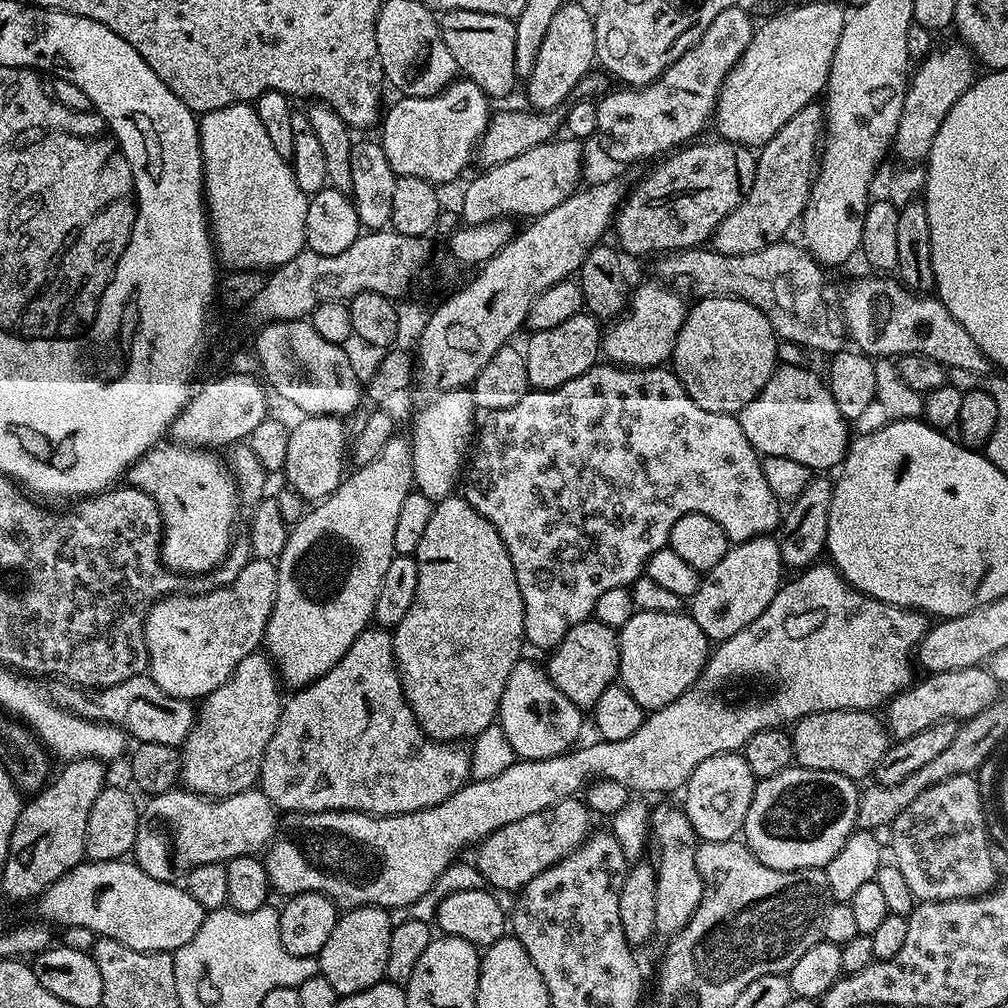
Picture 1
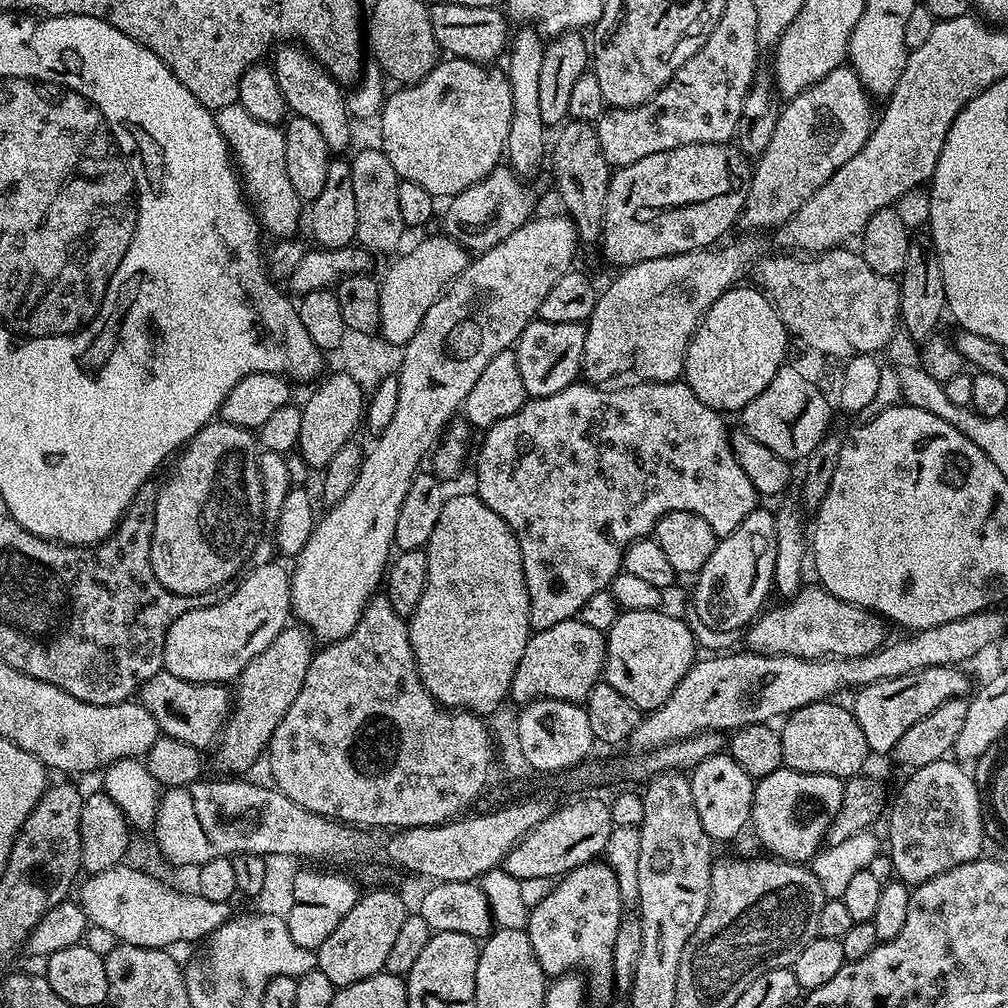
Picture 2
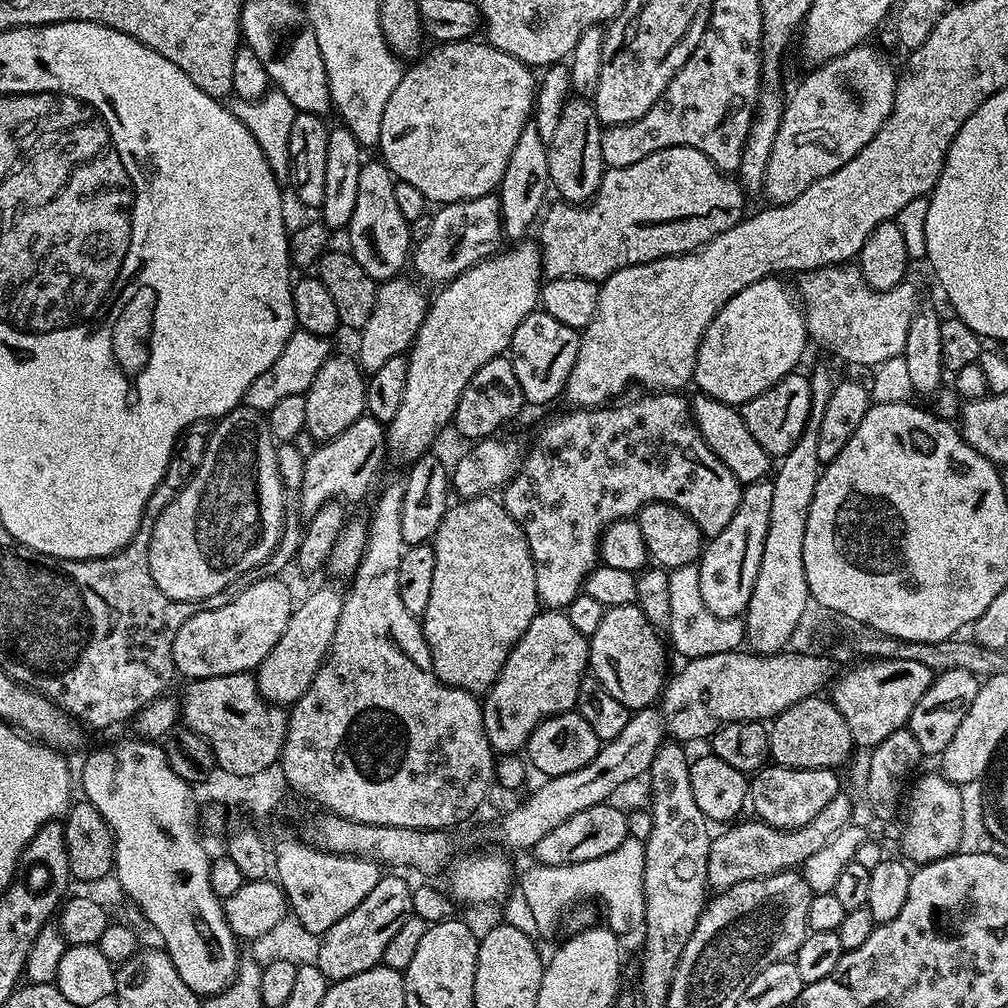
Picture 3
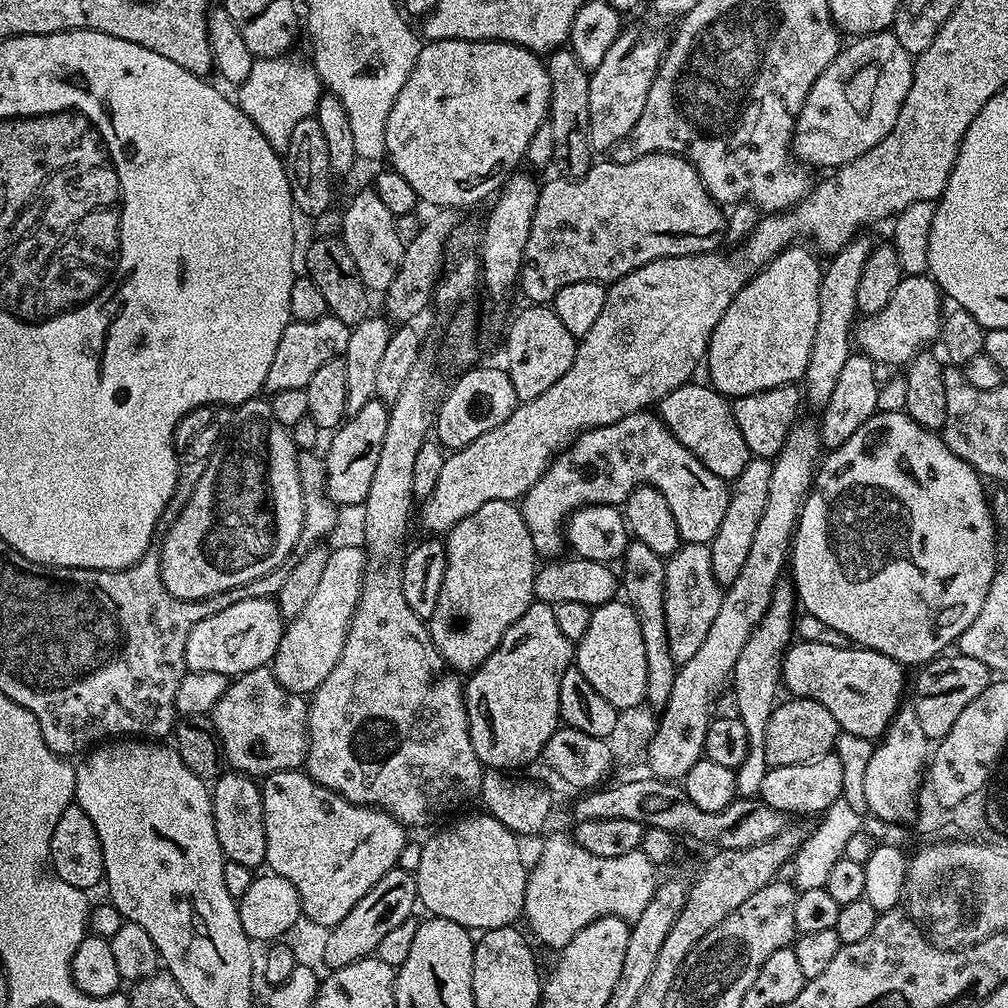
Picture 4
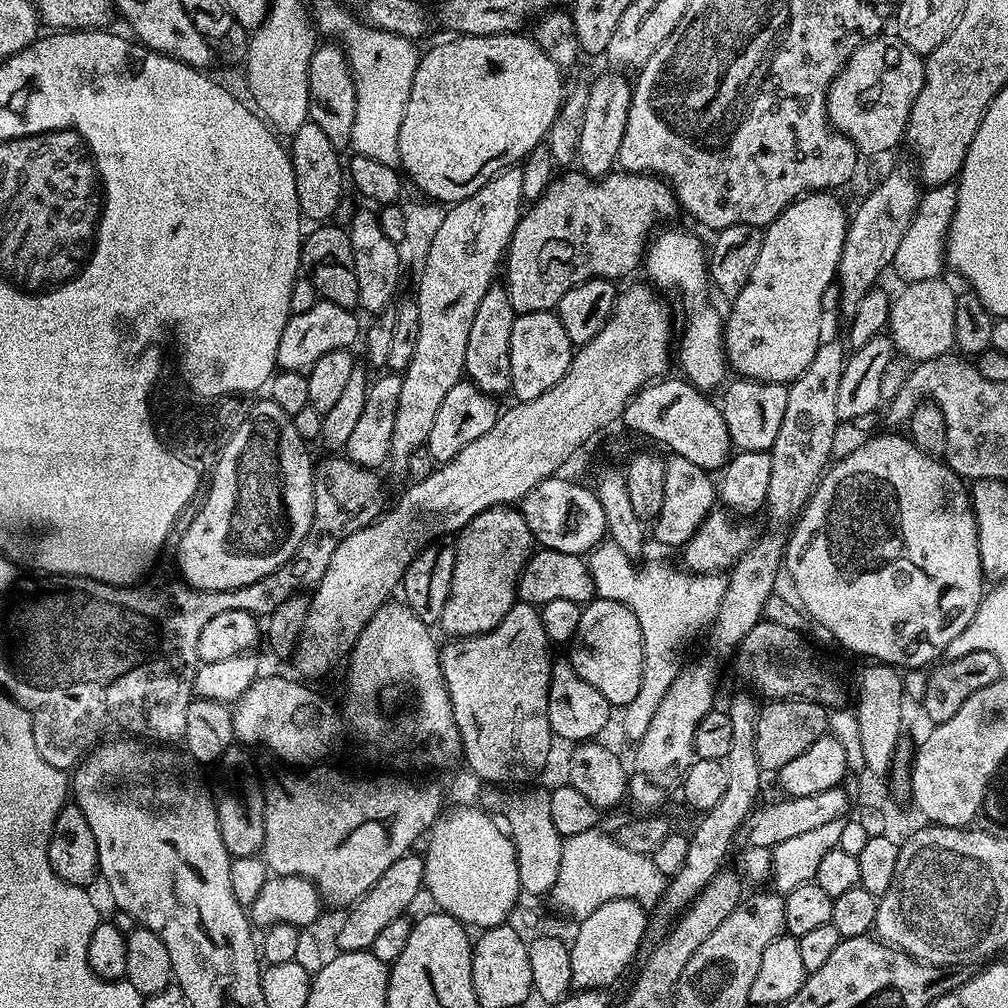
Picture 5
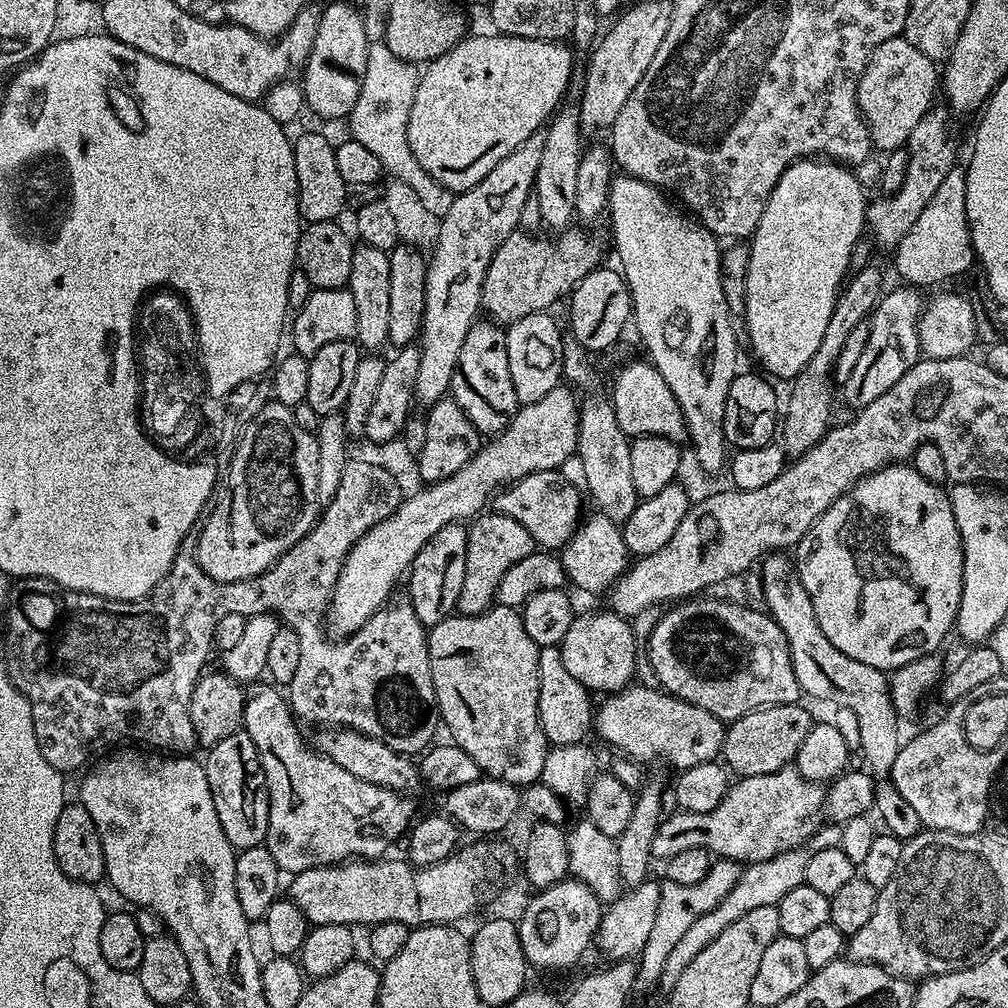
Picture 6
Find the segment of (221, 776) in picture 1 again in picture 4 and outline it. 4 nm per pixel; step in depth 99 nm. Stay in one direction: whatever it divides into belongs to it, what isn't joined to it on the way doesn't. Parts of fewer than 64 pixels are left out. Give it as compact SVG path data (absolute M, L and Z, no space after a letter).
M333 547L329 551L326 571L322 573L315 593L310 597L310 602L306 602L302 614L298 614L296 620L287 621L270 665L274 678L282 686L286 686L286 690L311 694L318 686L322 686L322 682L326 682L326 674L330 674L330 670L338 666L348 627L360 601L365 567L366 552L363 547Z

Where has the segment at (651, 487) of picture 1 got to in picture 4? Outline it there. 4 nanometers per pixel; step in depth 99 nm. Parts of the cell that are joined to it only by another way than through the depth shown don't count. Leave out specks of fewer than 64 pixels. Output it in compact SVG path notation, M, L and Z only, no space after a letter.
M655 411L635 412L618 422L610 422L610 426L598 426L586 430L576 437L564 451L553 456L548 469L530 486L530 490L519 501L518 507L526 526L532 535L536 547L536 555L540 558L556 558L561 555L562 529L569 516L578 508L587 504L623 505L630 493L640 484L653 484L662 490L662 498L670 505L674 513L674 522L678 522L681 541L685 544L711 545L712 539L718 534L718 526L722 526L722 518L728 505L729 485L718 474L706 470L702 462L664 425Z

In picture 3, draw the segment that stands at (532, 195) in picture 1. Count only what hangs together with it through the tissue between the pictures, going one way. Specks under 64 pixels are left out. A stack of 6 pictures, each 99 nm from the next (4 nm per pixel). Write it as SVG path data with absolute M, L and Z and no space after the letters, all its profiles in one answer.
M496 194L479 196L445 204L435 211L431 213L432 221L426 238L417 243L411 253L410 268L417 272L415 275L421 281L429 280L435 286L443 286L479 260L488 259L501 247L504 231L500 217L500 197Z

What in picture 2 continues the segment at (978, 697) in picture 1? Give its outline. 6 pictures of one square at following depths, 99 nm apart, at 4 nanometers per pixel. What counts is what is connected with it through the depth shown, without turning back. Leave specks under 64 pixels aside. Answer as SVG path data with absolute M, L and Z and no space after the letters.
M934 666L926 670L918 670L914 674L902 674L902 678L886 678L859 689L850 703L850 711L858 726L862 726L862 734L868 743L869 753L891 753L896 747L898 738L918 722L918 718L926 718L941 703L952 697L967 697L968 676L959 667L943 668Z

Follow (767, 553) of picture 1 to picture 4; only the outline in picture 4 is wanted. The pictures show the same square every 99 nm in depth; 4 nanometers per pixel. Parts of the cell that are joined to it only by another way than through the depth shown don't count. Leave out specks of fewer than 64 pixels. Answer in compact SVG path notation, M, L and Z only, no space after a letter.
M753 458L749 460L746 470L742 470L742 474L738 474L738 478L731 481L726 514L722 518L722 526L718 526L718 534L710 545L714 578L722 586L730 585L734 582L734 578L738 578L742 565L746 562L746 554L750 554L750 542L754 539L758 518L762 518L762 510L766 510L771 473L771 459Z

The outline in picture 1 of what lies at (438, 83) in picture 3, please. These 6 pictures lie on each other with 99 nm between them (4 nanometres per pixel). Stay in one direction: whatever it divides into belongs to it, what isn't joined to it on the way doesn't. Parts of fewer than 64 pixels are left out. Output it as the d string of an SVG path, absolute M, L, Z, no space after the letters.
M457 78L433 96L406 96L397 101L389 112L387 109L383 113L384 133L378 136L384 145L386 162L390 162L397 176L422 178L437 186L458 179L488 128L487 94L473 80Z

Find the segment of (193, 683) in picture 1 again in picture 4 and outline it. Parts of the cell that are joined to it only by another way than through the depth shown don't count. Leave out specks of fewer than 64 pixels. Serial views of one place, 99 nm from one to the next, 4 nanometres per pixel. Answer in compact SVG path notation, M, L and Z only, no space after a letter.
M263 596L234 602L234 606L226 606L226 610L210 614L210 618L202 618L202 622L190 630L190 638L186 638L185 669L235 678L255 668L271 665L285 627L286 622L280 617L275 599Z

